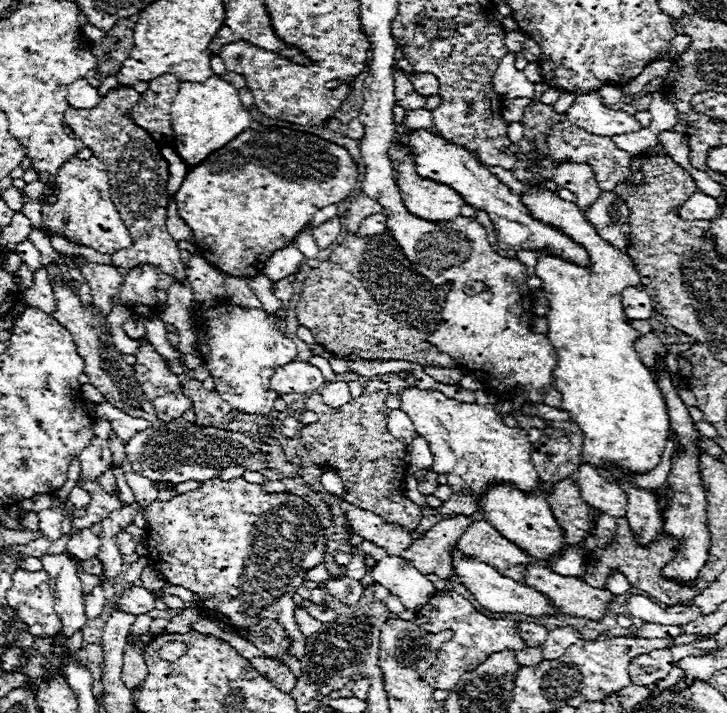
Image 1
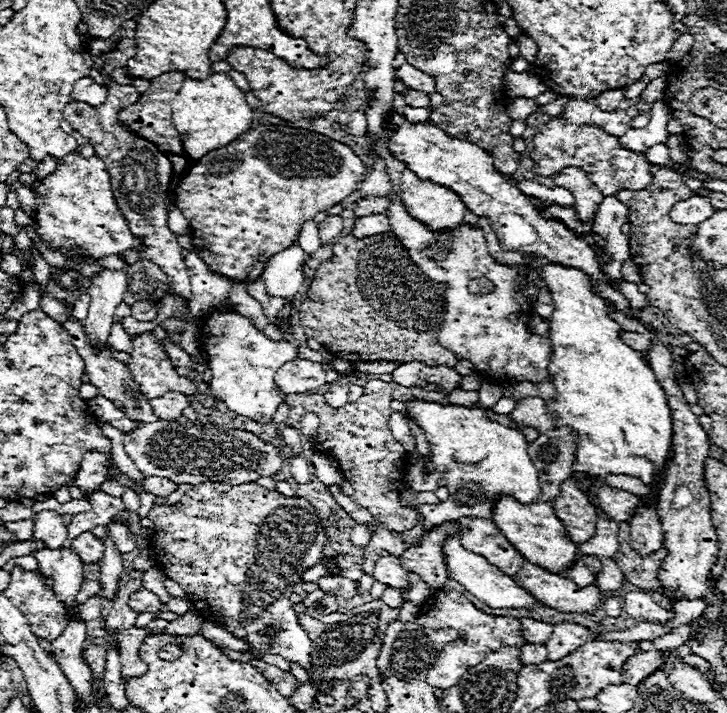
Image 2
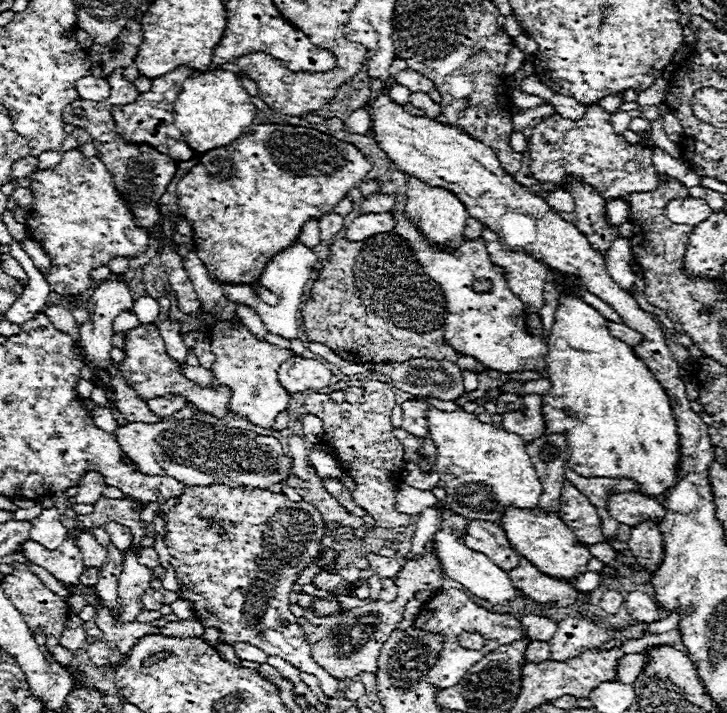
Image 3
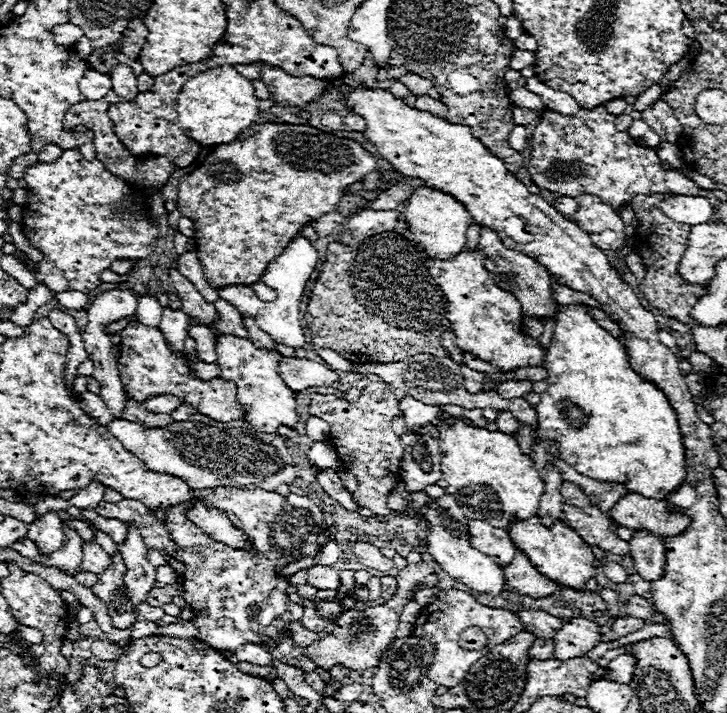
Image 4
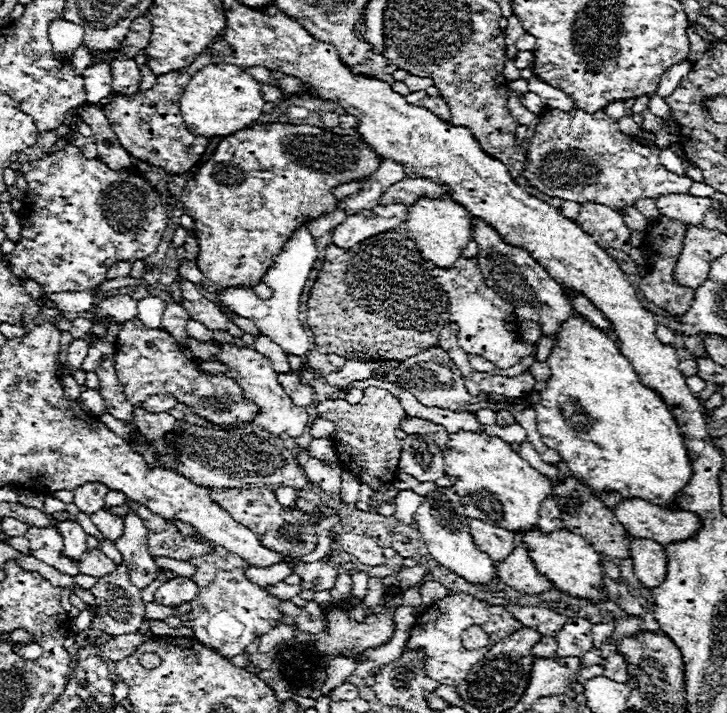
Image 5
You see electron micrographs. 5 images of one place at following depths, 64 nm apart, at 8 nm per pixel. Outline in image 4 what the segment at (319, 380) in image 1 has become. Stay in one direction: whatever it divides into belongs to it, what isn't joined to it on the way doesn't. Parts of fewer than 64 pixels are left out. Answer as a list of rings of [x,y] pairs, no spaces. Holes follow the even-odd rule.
[[[282,358],[278,374],[284,380],[284,384],[294,392],[302,392],[306,388],[330,386],[340,380],[336,371],[326,368],[326,364],[306,358]]]

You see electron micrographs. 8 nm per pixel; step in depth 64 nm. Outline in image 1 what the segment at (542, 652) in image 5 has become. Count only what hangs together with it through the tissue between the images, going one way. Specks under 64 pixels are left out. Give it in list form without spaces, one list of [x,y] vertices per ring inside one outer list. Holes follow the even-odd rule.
[[[540,648],[520,650],[520,654],[516,654],[516,662],[520,662],[520,666],[536,666],[542,662],[542,650]]]

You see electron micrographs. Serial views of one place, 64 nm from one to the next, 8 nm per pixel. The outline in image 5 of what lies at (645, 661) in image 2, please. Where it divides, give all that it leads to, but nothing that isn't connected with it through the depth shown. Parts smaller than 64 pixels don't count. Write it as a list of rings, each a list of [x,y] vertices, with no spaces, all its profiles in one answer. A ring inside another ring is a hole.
[[[612,654],[604,660],[604,676],[616,678],[616,682],[628,682],[628,668],[622,654]]]

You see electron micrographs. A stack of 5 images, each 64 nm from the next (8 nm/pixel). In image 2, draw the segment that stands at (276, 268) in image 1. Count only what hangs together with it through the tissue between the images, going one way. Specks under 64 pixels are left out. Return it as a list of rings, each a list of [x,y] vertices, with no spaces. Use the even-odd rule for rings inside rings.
[[[296,244],[280,254],[274,254],[262,272],[268,294],[292,300],[304,282],[302,268],[308,258],[310,256]]]

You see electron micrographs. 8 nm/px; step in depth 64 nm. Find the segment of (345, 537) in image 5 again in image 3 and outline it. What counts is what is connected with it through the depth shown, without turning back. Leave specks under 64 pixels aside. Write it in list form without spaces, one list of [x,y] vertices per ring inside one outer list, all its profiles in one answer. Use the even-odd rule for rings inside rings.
[[[368,554],[368,564],[372,566],[374,574],[378,578],[390,578],[390,580],[396,580],[402,566],[398,564],[398,560],[394,558],[384,558],[384,556],[378,556],[378,554]]]

